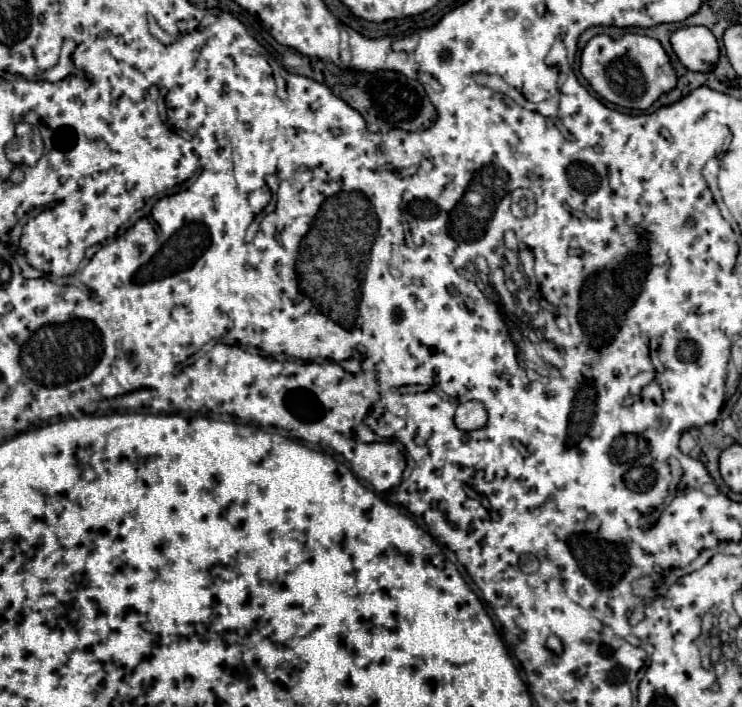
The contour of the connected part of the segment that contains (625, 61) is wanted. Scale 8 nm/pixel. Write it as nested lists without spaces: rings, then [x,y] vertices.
[[[632,32],[618,40],[604,34],[594,36],[582,50],[580,72],[604,100],[630,110],[648,110],[662,94],[674,90],[674,84],[678,84],[676,72],[662,44],[654,38]]]

